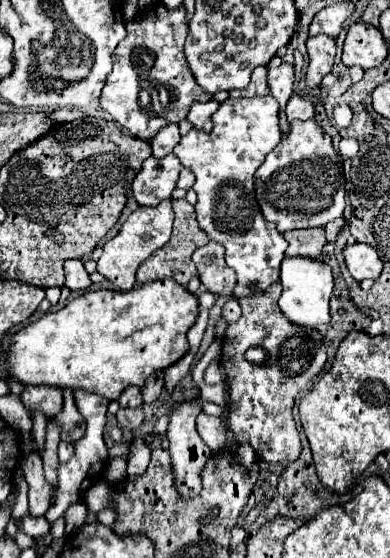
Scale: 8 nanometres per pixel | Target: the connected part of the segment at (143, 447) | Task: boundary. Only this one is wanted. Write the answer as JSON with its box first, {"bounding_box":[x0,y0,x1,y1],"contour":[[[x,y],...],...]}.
{"bounding_box":[128,439,150,479],"contour":[[[134,439],[132,449],[128,453],[128,477],[134,479],[146,473],[148,463],[150,463],[150,447],[142,439]]]}

